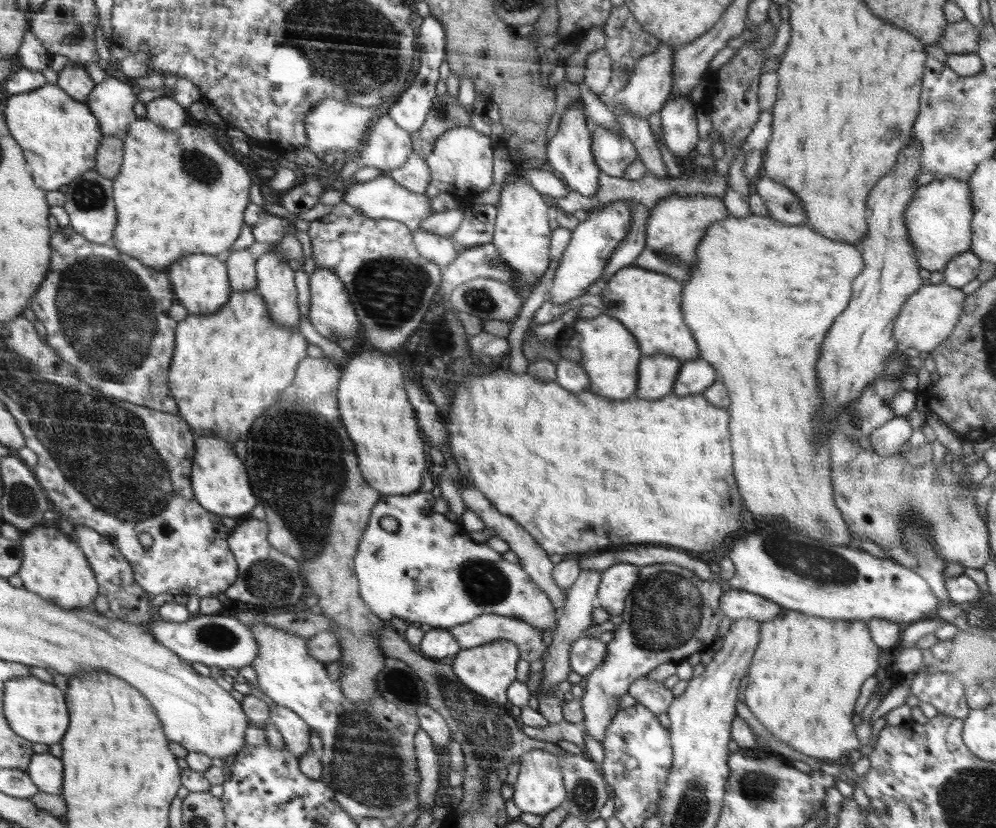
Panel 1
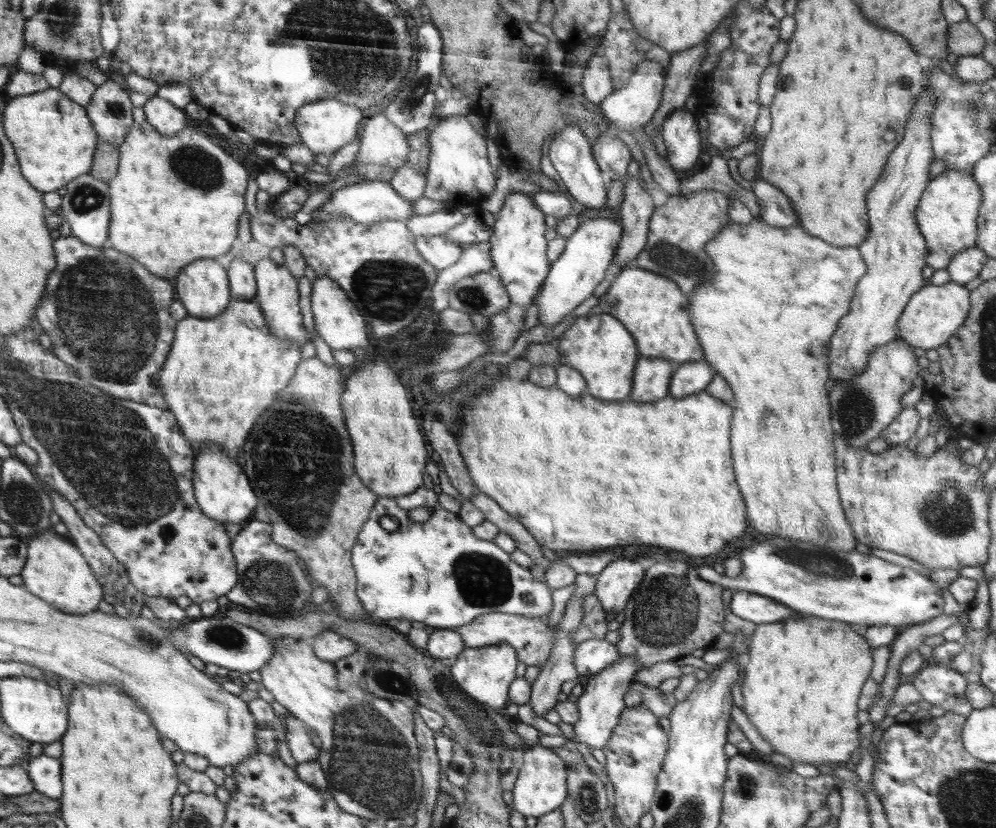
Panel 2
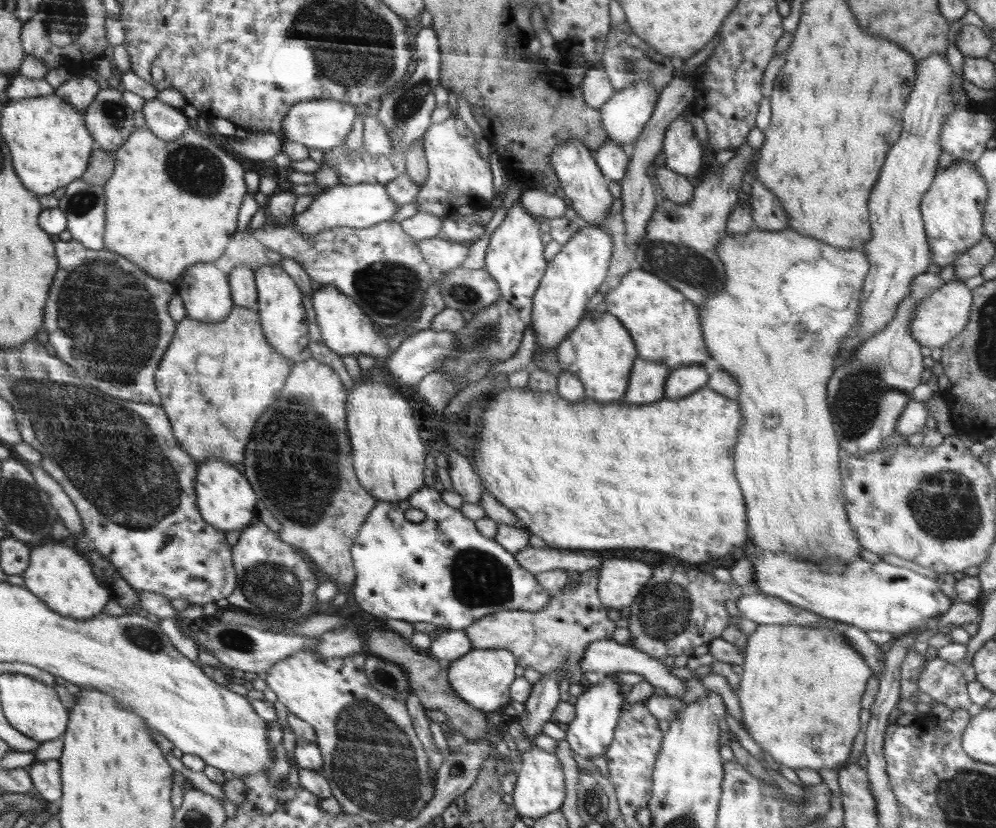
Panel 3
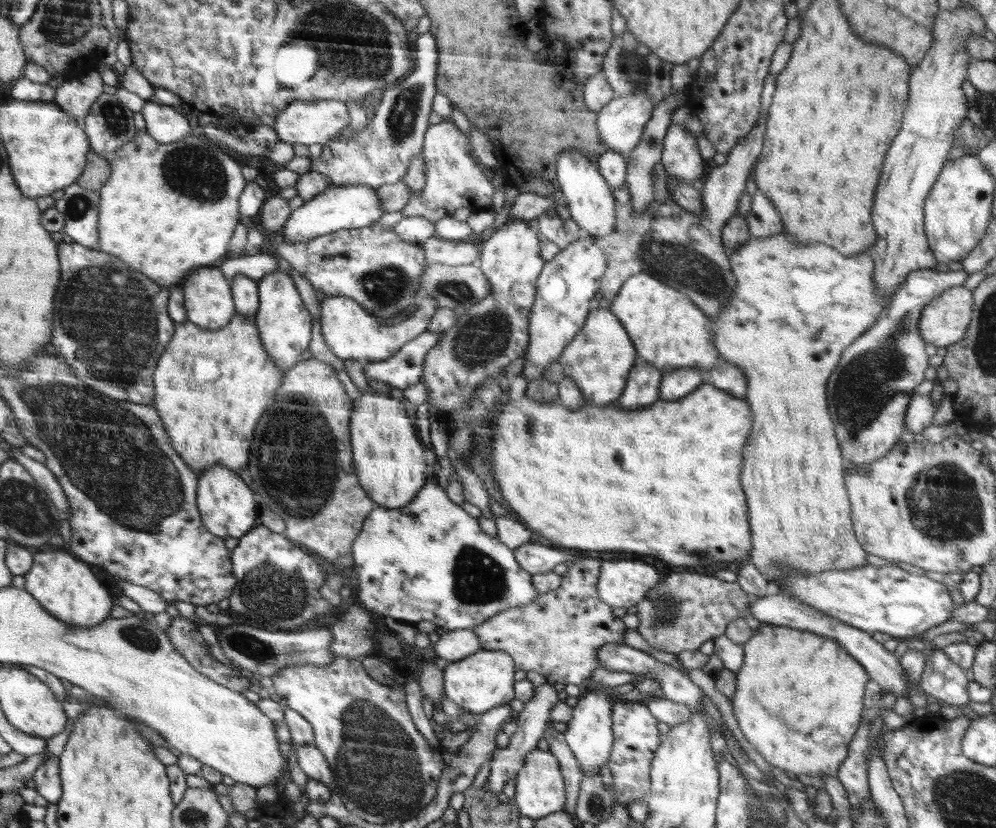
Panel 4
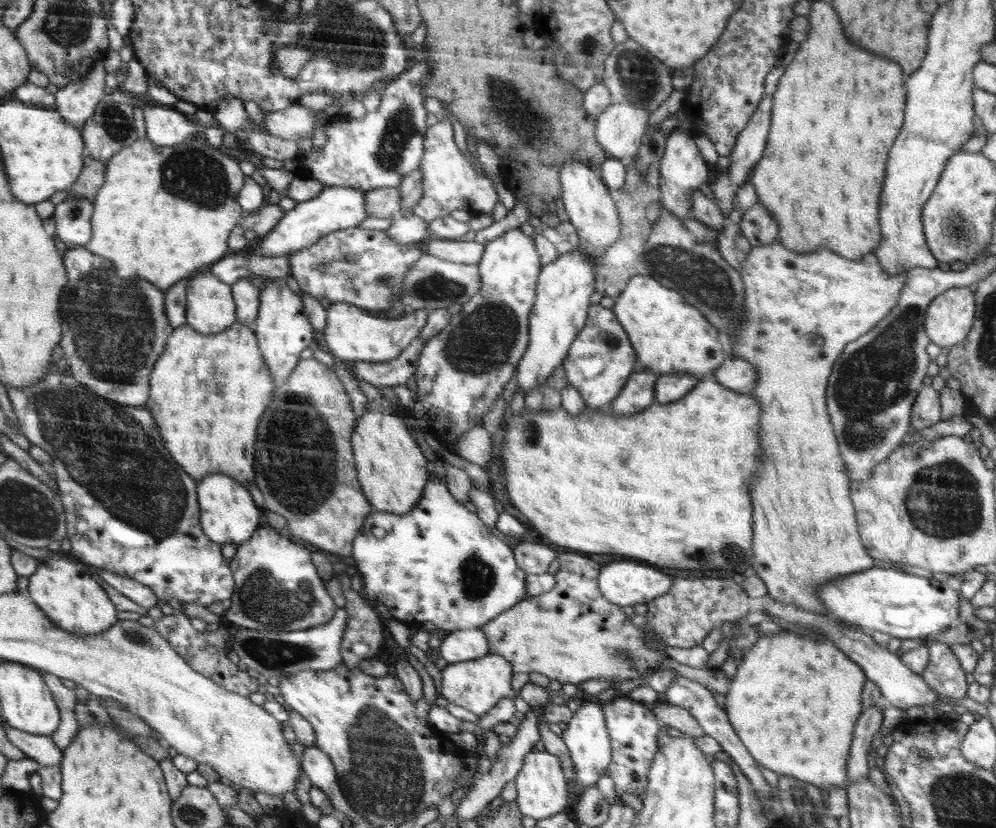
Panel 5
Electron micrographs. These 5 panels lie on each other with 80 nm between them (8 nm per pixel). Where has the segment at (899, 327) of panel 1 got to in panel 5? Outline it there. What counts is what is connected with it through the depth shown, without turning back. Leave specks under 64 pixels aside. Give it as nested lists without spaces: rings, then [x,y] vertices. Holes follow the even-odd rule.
[[[968,287],[948,289],[927,307],[926,336],[941,348],[961,344],[972,329],[974,313],[975,292]]]

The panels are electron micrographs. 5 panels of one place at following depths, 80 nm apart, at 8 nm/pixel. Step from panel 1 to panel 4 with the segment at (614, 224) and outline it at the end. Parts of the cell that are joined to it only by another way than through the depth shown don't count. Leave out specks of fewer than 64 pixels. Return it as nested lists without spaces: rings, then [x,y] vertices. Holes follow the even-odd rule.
[[[582,234],[576,242],[569,244],[549,260],[537,280],[537,303],[529,318],[529,347],[525,351],[524,368],[520,375],[527,381],[543,377],[544,371],[578,335],[589,317],[589,310],[600,293],[600,279],[606,270],[606,255],[594,243],[598,239]]]

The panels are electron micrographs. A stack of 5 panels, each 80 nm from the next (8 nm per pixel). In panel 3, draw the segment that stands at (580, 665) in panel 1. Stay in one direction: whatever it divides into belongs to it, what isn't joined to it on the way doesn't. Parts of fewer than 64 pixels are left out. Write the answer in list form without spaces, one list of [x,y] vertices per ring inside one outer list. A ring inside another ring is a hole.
[[[613,638],[589,644],[589,648],[581,660],[581,670],[593,678],[610,672],[635,672],[636,674],[642,674],[653,687],[663,688],[668,696],[680,698],[686,692],[684,680],[676,677],[663,661],[630,645],[620,644]]]

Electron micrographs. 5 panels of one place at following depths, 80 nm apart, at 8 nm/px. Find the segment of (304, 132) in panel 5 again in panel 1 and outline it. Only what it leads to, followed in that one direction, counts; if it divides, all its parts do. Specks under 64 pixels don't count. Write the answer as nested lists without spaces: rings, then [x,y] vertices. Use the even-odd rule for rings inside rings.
[[[338,99],[322,101],[306,118],[306,133],[308,134],[308,146],[319,159],[331,151],[346,151],[346,148],[356,148],[367,142],[367,130],[372,126],[372,116],[376,106],[362,108],[350,102]]]

